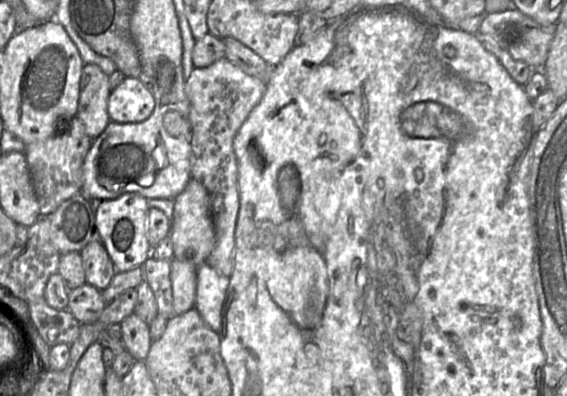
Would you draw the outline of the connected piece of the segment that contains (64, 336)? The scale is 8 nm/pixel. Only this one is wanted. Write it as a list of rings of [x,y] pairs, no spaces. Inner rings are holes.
[[[44,297],[28,302],[32,322],[49,347],[58,344],[71,346],[80,334],[81,323],[68,310],[50,307]]]

